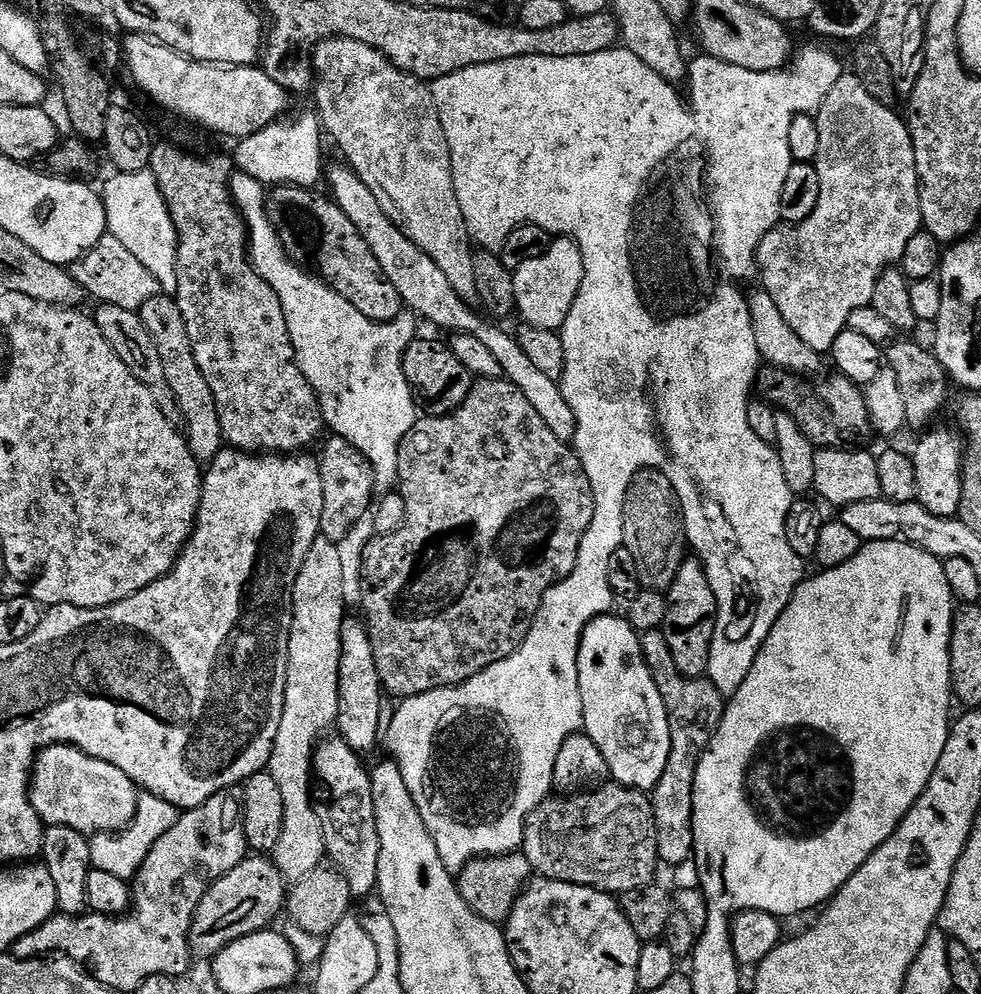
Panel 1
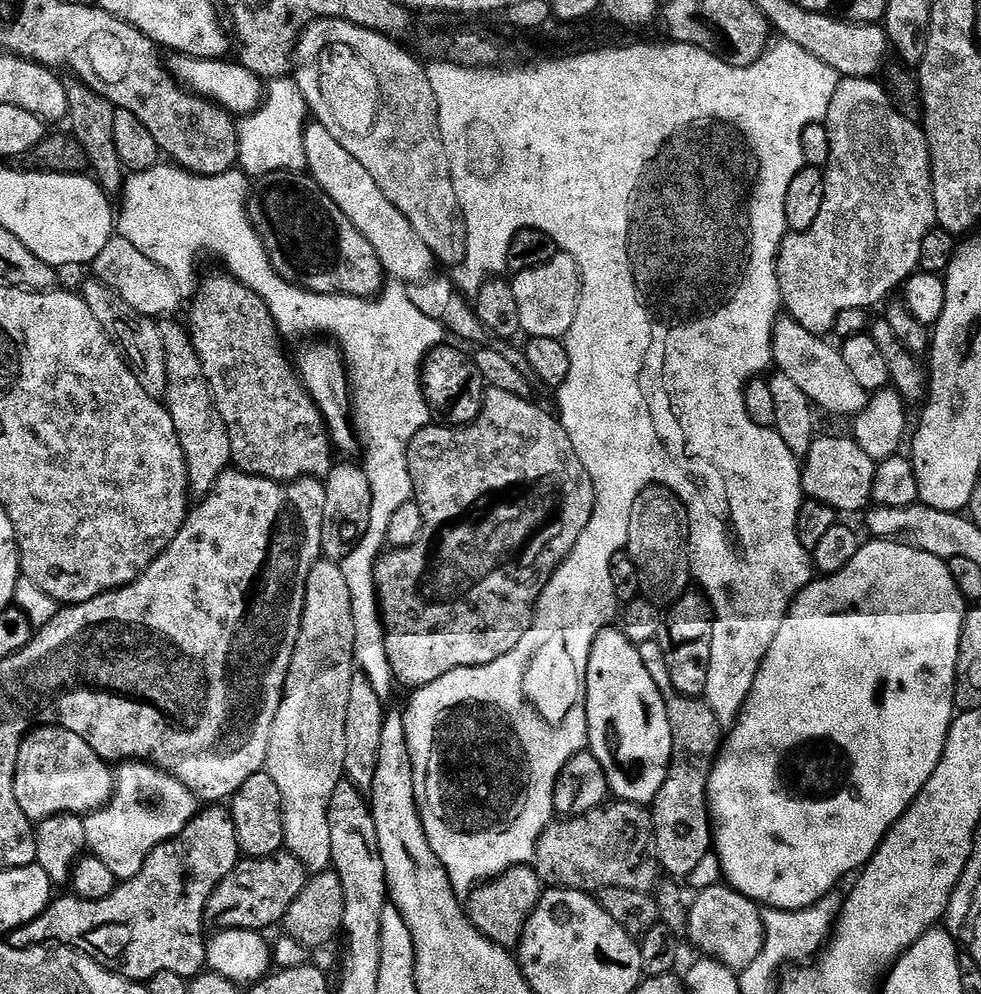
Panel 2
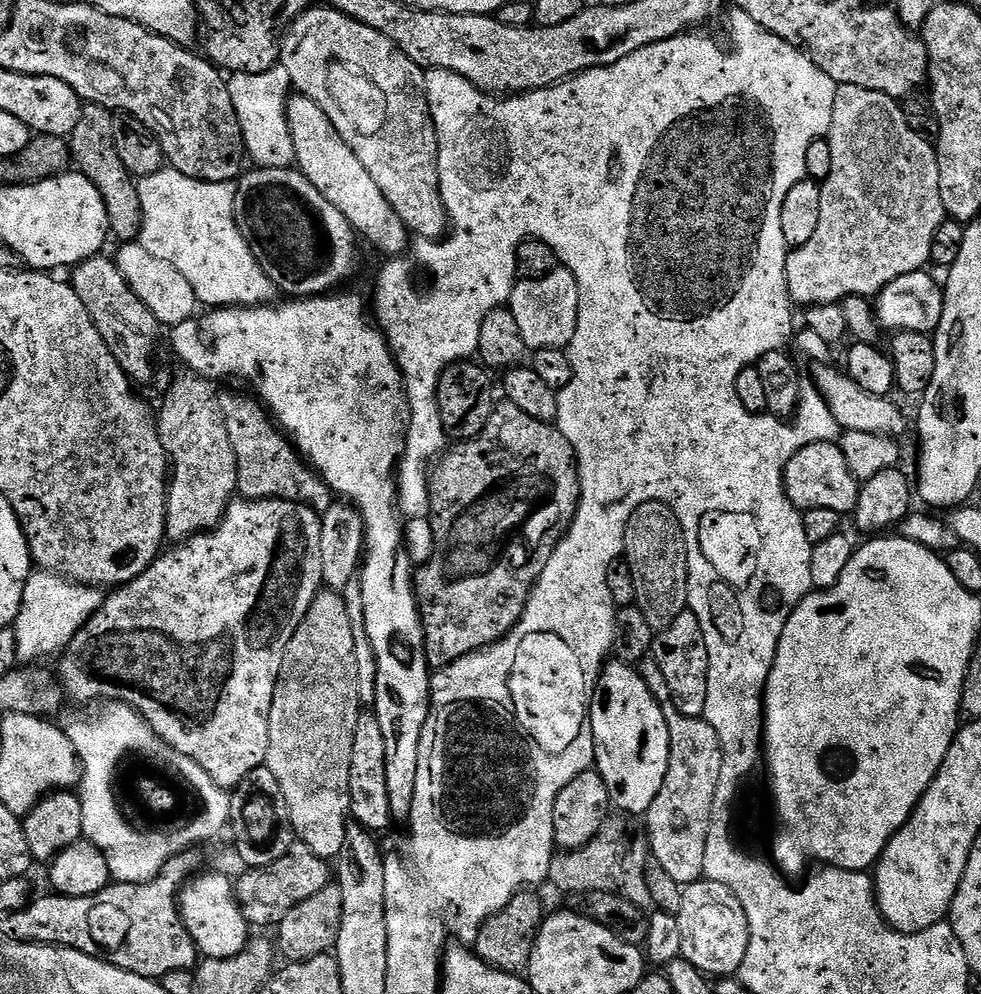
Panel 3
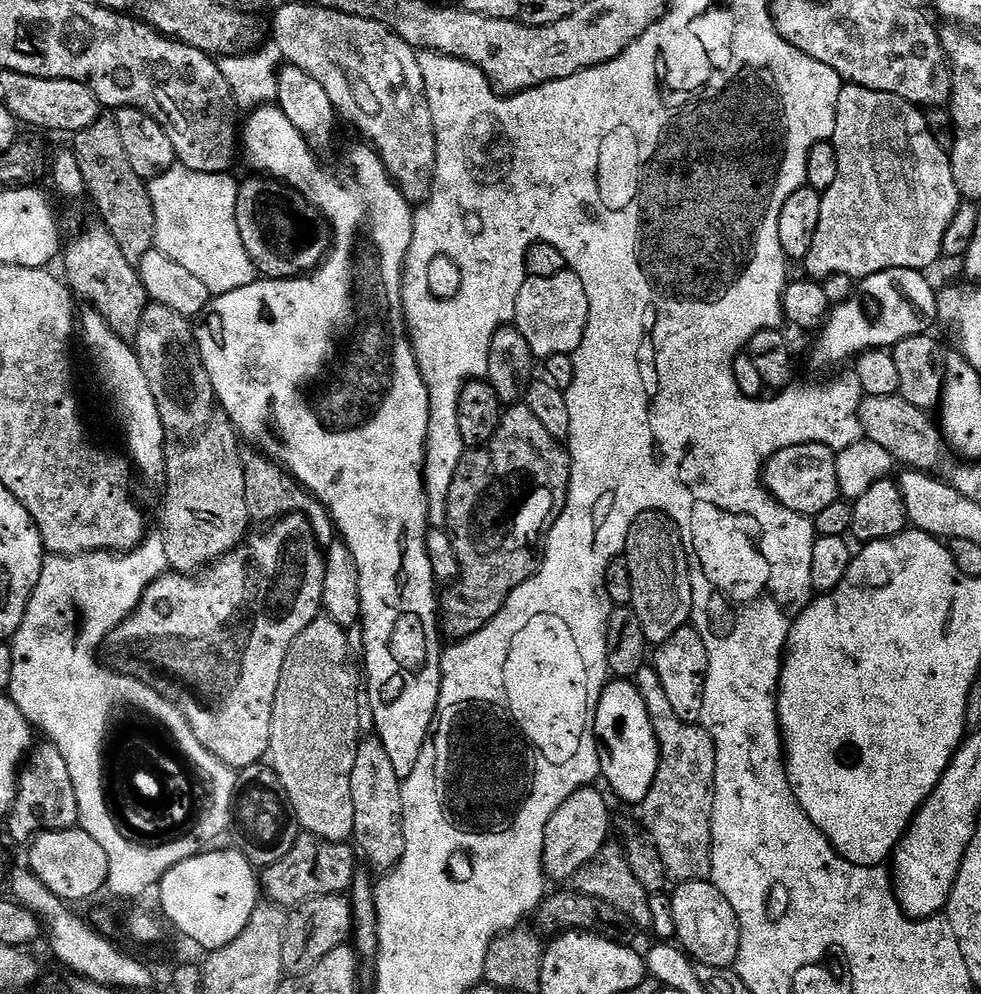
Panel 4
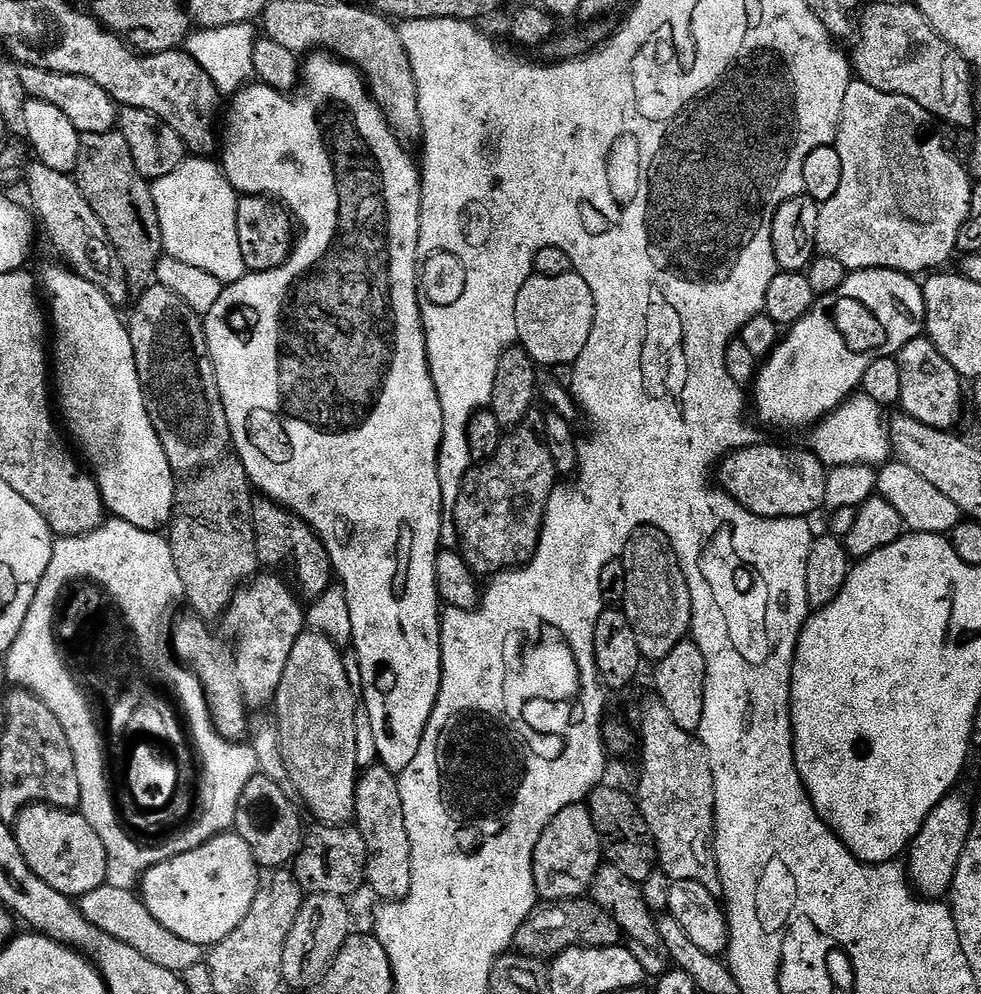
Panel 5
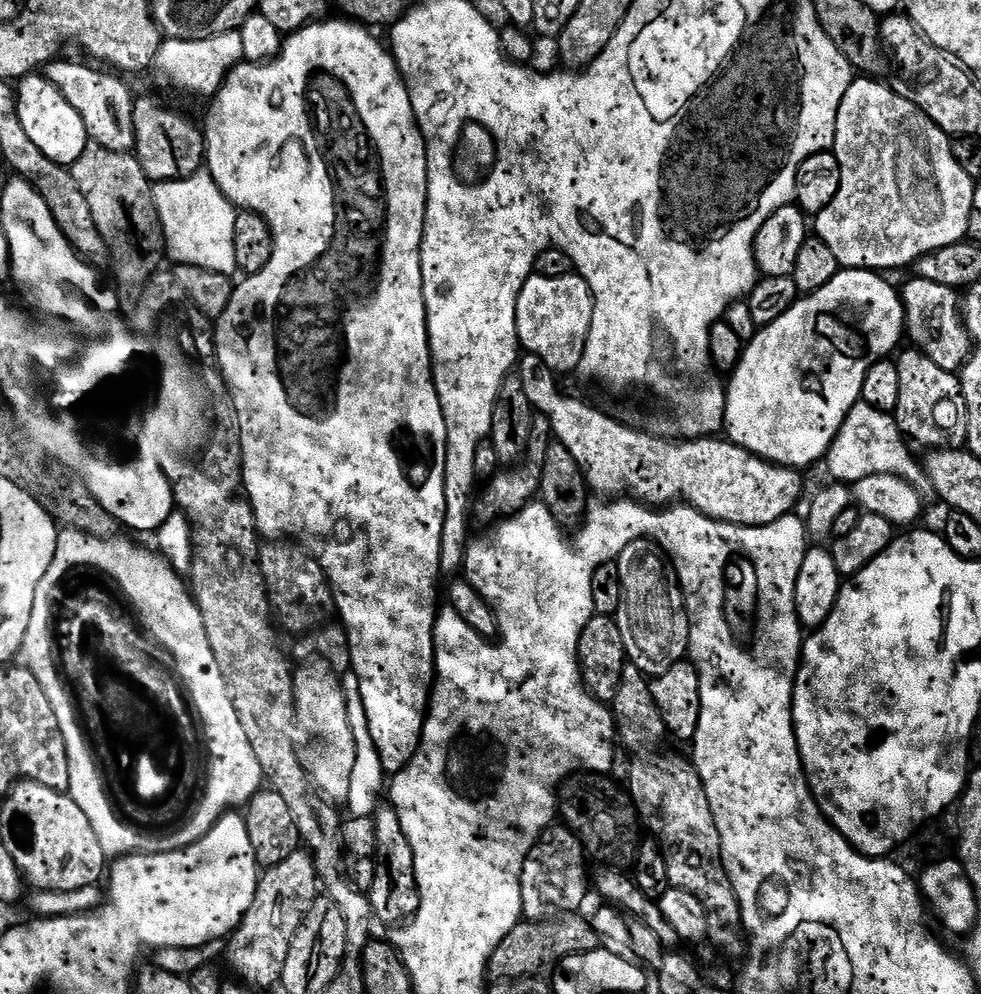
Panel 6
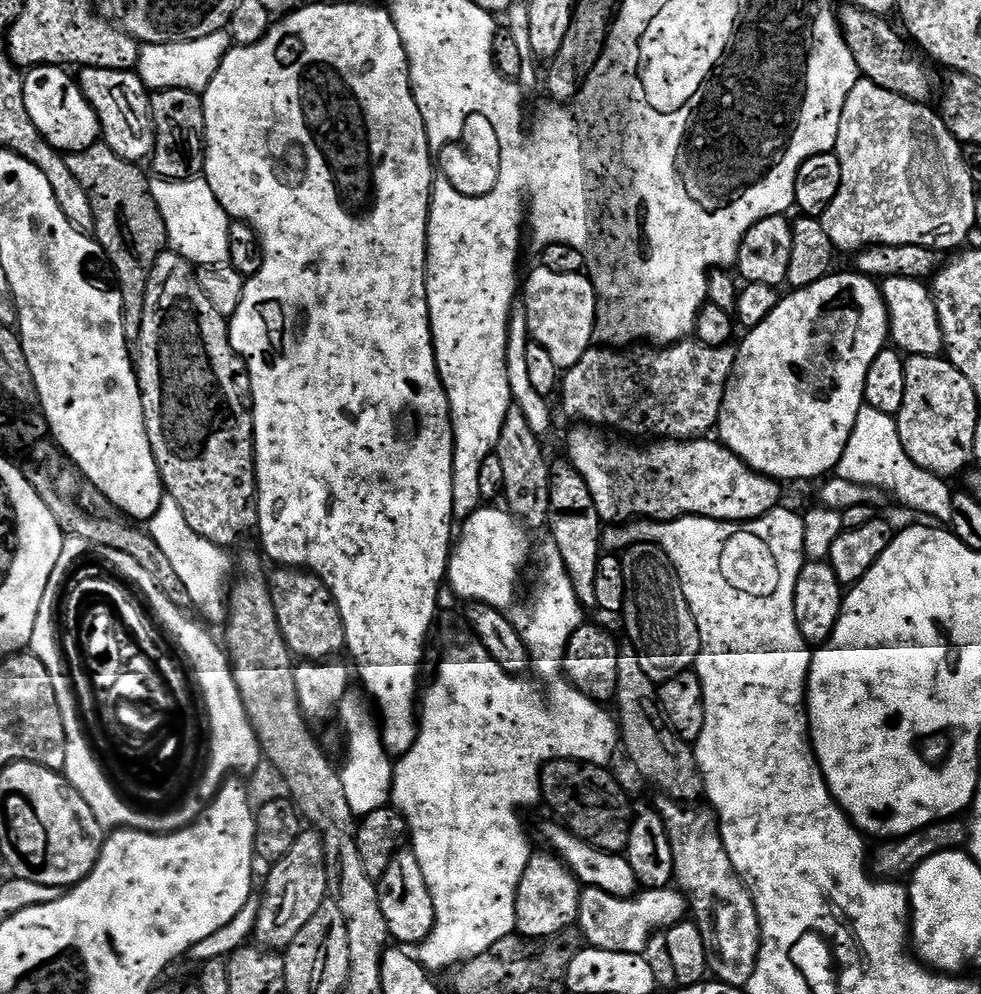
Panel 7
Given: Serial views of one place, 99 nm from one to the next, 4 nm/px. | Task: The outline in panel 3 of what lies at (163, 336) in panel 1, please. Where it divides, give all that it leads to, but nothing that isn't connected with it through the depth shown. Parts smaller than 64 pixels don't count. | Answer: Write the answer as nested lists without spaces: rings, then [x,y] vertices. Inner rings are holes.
[[[197,372],[181,373],[169,386],[156,421],[170,461],[164,531],[172,542],[186,541],[199,532],[211,532],[238,492],[238,466],[234,446],[230,446],[230,434],[226,434],[217,385]]]

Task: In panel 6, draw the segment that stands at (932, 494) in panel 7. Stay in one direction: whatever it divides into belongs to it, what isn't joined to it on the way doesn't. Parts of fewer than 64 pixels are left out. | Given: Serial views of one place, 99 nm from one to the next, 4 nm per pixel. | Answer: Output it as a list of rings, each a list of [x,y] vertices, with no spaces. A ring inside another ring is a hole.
[[[863,402],[855,404],[842,430],[836,435],[835,444],[844,444],[844,460],[852,460],[852,472],[860,472],[860,480],[874,474],[890,474],[901,476],[915,488],[924,490],[929,487],[930,481],[925,469],[916,465],[916,460],[908,449],[909,441],[897,426],[895,415],[879,412],[874,406]]]

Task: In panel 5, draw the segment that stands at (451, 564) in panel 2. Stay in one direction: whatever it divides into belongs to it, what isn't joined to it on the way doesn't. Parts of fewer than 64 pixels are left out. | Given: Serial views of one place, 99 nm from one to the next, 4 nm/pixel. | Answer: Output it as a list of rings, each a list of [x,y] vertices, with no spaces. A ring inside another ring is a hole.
[[[512,430],[498,446],[494,458],[471,467],[461,484],[455,509],[458,551],[470,570],[480,578],[491,578],[501,572],[519,568],[536,554],[540,544],[540,529],[544,526],[544,511],[553,490],[558,486],[558,473],[552,451],[547,443],[532,432]]]

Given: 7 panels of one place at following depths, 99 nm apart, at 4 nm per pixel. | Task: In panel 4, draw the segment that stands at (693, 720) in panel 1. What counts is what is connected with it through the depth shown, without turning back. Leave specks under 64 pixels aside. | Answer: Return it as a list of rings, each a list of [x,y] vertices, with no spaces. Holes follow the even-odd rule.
[[[645,666],[638,670],[634,683],[646,702],[646,714],[654,726],[656,741],[660,747],[660,761],[654,782],[646,794],[638,812],[644,815],[642,827],[654,842],[662,858],[662,866],[673,881],[706,880],[712,875],[712,811],[714,810],[714,778],[716,777],[716,747],[710,734],[700,724],[687,724],[674,714],[666,693],[662,691],[662,682],[658,682],[656,669]]]

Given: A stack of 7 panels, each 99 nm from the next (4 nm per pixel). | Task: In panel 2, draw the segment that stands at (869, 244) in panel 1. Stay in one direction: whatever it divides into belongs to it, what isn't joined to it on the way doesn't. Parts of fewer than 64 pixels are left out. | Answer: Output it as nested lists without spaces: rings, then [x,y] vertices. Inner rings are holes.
[[[841,79],[840,85],[834,90],[834,96],[830,98],[830,108],[826,127],[828,131],[828,158],[822,171],[824,173],[824,201],[822,208],[818,210],[818,218],[814,218],[814,226],[805,232],[792,232],[785,235],[780,244],[780,252],[776,255],[776,278],[780,287],[780,302],[783,311],[792,319],[797,320],[810,334],[823,337],[832,332],[832,326],[838,314],[842,310],[854,310],[863,308],[871,310],[875,304],[883,305],[889,299],[892,291],[899,289],[904,281],[910,279],[920,266],[922,254],[922,238],[934,227],[934,213],[932,210],[932,170],[931,160],[928,157],[928,143],[924,133],[917,125],[912,124],[888,100],[888,93],[882,87],[876,85],[875,79],[850,80]]]

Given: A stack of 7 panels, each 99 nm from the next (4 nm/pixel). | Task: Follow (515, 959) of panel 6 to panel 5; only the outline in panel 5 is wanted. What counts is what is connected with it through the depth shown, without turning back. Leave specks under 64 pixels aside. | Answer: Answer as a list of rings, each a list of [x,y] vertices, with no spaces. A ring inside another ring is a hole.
[[[577,898],[548,902],[537,907],[526,918],[526,922],[518,926],[514,948],[521,956],[547,961],[559,956],[567,948],[614,948],[621,940],[622,933],[618,922],[614,922],[614,918],[606,914],[606,910],[598,907],[591,898]]]

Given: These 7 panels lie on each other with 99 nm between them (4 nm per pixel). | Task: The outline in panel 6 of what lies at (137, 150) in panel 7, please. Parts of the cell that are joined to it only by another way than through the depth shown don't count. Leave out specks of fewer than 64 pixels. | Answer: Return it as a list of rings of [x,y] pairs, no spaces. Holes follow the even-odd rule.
[[[57,58],[51,64],[45,64],[42,69],[43,75],[59,86],[64,91],[64,97],[82,114],[82,120],[86,122],[86,130],[93,141],[101,144],[106,150],[131,153],[136,147],[134,126],[136,105],[131,90],[120,81],[123,79],[119,75],[111,71],[101,70],[91,63],[71,64],[64,59]]]

